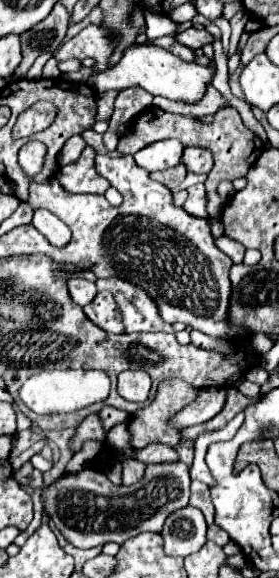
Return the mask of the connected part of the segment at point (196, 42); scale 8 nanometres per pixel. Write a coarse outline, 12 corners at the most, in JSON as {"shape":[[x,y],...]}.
{"shape":[[197,28],[177,32],[175,40],[193,50],[213,42],[209,32]]}

